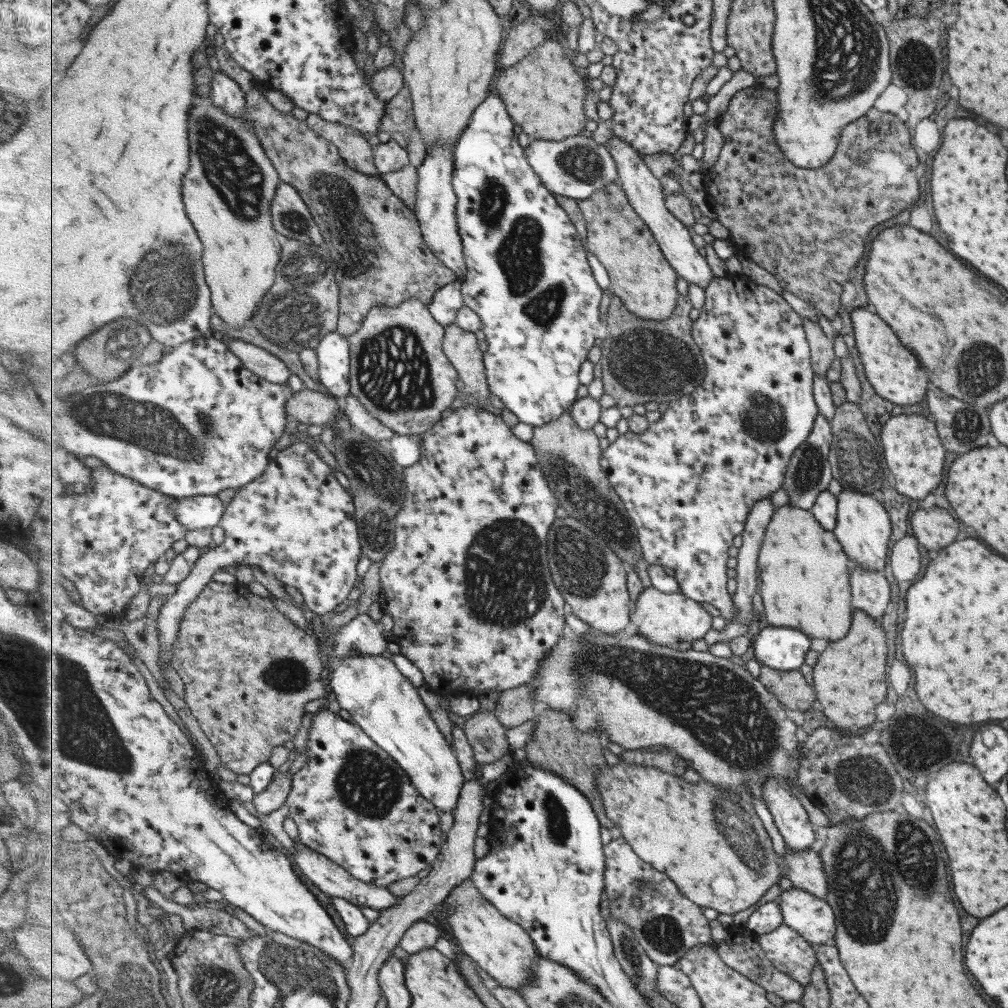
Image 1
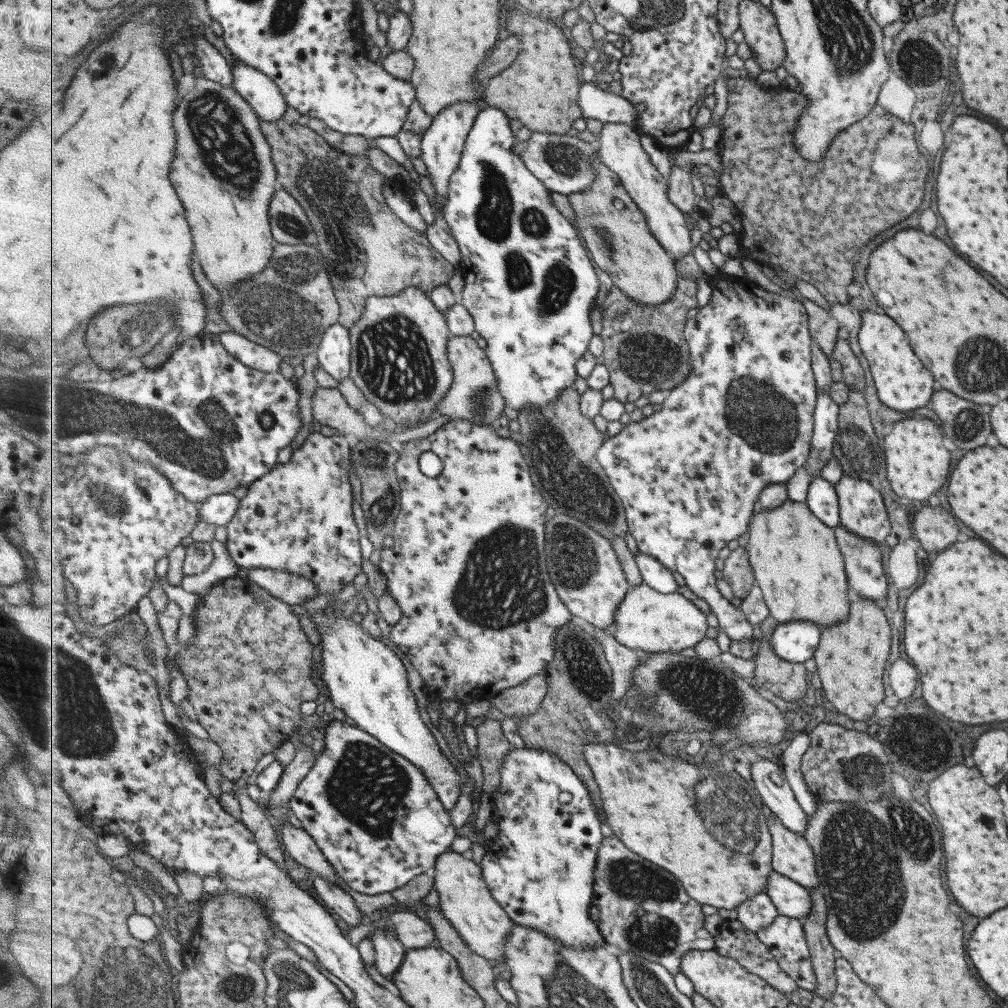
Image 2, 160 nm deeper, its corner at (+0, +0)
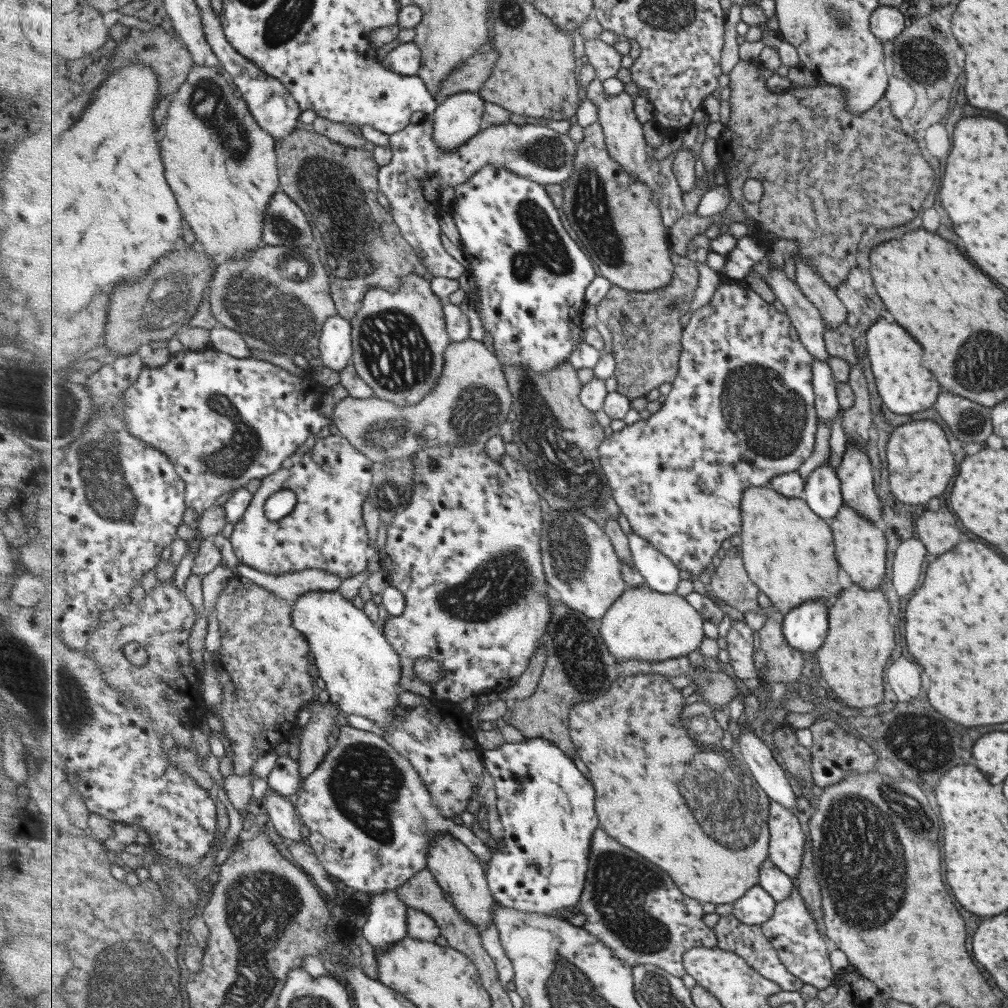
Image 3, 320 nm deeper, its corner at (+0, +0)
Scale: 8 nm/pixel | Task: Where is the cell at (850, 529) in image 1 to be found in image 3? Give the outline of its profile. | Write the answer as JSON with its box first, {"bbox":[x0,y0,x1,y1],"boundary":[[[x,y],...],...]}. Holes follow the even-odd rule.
{"bbox":[836,443,881,523],"boundary":[[[857,443],[845,444],[836,472],[841,482],[844,506],[855,509],[860,517],[872,523],[879,521],[881,504],[873,491],[871,464]]]}

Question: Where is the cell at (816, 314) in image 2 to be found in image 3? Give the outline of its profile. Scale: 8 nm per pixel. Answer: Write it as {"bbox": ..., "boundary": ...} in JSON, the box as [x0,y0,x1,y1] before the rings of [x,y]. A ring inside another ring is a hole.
{"bbox":[796,261,846,327],"boundary":[[[799,261],[796,265],[796,281],[804,295],[820,312],[825,327],[836,327],[846,319],[845,307],[835,295],[835,290],[820,279],[816,270],[807,262]]]}

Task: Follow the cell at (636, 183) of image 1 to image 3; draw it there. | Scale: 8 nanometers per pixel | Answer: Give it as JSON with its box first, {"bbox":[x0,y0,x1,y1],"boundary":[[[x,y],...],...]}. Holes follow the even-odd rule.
{"bbox":[585,78,685,228],"boundary":[[[594,78],[585,88],[587,97],[599,107],[599,122],[604,127],[608,142],[608,150],[612,157],[620,162],[637,182],[645,183],[659,199],[659,208],[663,216],[663,224],[671,228],[685,213],[683,190],[673,172],[672,166],[663,161],[651,159],[650,146],[644,135],[644,125],[638,119],[633,95],[621,92],[619,95],[609,95],[603,88],[603,82]]]}

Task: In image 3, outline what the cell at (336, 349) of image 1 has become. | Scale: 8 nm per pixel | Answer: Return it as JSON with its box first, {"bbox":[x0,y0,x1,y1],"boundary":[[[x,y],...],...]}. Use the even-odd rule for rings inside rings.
{"bbox":[320,313,354,372],"boundary":[[[337,313],[328,318],[320,336],[320,357],[324,366],[341,372],[354,355],[352,321]]]}

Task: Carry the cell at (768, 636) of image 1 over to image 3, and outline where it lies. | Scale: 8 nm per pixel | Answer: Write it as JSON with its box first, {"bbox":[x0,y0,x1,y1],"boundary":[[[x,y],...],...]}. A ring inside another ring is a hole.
{"bbox":[785,599,829,654],"boundary":[[[813,599],[786,614],[785,638],[793,648],[813,654],[823,644],[828,625],[829,606],[819,599]]]}

